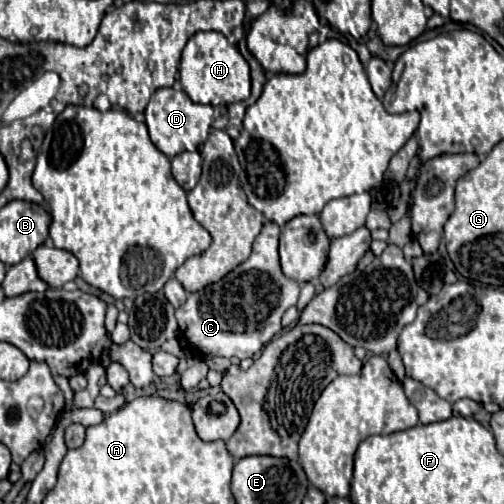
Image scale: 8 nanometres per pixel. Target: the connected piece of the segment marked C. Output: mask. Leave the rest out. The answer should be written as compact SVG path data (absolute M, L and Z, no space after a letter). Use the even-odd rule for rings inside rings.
M264 224L246 262L242 262L228 276L216 284L210 284L202 292L188 294L186 304L176 310L180 332L200 358L252 358L282 330L280 318L290 306L296 306L300 286L296 280L286 278L280 270L278 236L280 230L276 224Z

